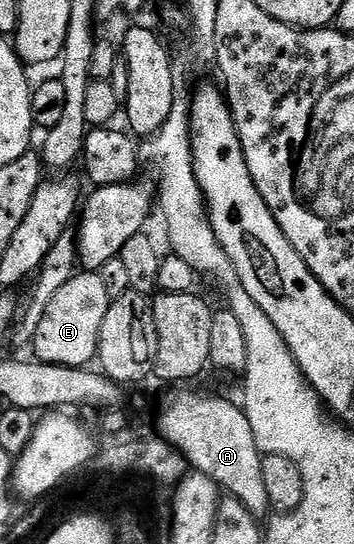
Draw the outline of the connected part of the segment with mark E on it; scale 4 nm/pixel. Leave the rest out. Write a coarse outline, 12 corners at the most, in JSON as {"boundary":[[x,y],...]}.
{"boundary":[[98,272],[59,289],[31,340],[36,360],[94,362],[112,300]]}

